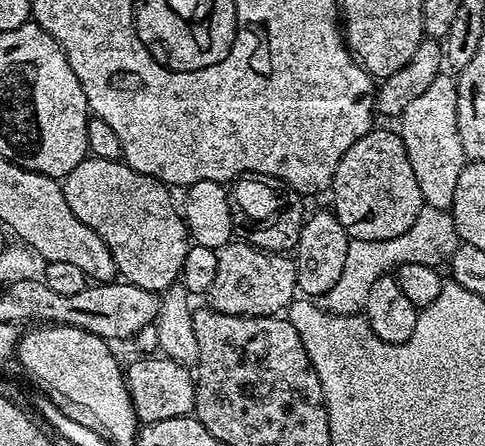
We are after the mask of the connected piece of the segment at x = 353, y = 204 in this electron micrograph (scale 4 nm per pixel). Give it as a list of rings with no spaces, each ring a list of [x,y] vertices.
[[[380,126],[358,138],[358,142],[342,154],[342,162],[338,162],[338,170],[334,170],[331,196],[331,211],[353,240],[398,238],[398,234],[406,234],[406,230],[414,226],[421,208],[425,207],[399,131]]]

